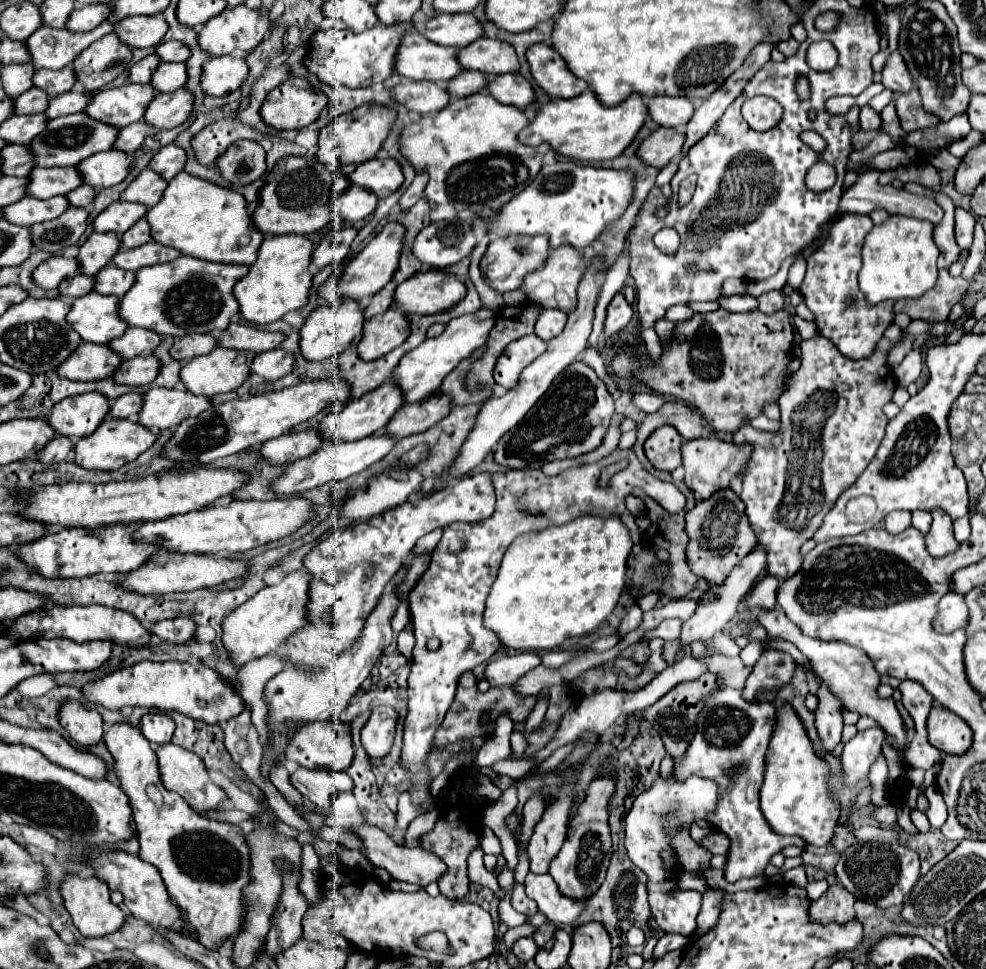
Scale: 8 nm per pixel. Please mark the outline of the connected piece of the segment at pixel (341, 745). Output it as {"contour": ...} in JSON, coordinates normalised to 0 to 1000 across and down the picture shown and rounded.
{"contour":[[[345,741],[333,743],[333,745],[318,745],[310,749],[302,749],[302,753],[296,753],[296,766],[290,772],[290,782],[302,786],[308,793],[337,793],[337,795],[351,795],[357,788],[359,782],[359,770],[357,770],[357,757],[355,747],[347,745]]]}

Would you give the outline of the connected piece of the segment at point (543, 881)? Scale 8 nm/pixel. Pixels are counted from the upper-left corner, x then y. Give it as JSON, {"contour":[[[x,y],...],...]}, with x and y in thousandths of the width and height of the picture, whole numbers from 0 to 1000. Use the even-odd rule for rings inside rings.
{"contour":[[[535,902],[533,904],[533,923],[546,933],[546,939],[560,951],[578,954],[594,937],[594,931],[584,931],[566,921],[564,910],[558,902]]]}

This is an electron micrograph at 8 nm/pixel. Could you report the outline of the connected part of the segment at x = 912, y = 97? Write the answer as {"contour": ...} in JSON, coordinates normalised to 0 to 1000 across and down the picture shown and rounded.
{"contour":[[[927,89],[923,95],[915,97],[909,105],[909,111],[911,111],[911,122],[913,122],[913,130],[917,134],[935,134],[935,132],[943,132],[947,128],[951,128],[953,124],[939,116],[935,111],[935,105],[933,105],[933,95],[931,91]]]}

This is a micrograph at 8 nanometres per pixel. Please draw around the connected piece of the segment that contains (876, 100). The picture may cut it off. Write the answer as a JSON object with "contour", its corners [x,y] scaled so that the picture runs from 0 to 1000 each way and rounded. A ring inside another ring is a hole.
{"contour":[[[897,93],[897,95],[892,95],[890,99],[886,99],[880,109],[882,109],[884,114],[888,114],[888,116],[895,116],[895,111],[897,111],[903,103],[905,103],[905,95],[903,95],[903,93]]]}

